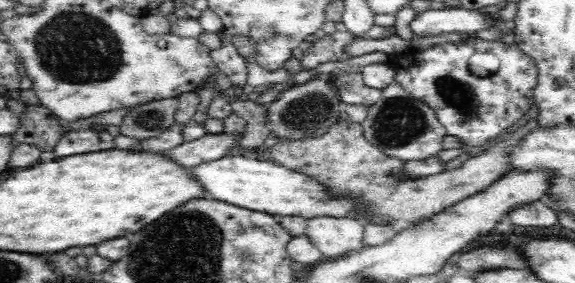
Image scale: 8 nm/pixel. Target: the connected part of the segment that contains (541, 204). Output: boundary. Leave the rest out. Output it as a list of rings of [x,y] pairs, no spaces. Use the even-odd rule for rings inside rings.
[[[543,200],[532,201],[512,209],[507,219],[513,225],[522,227],[551,227],[558,221],[557,213],[554,212]]]

